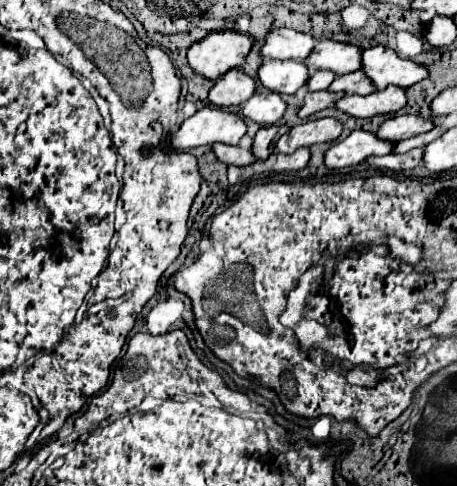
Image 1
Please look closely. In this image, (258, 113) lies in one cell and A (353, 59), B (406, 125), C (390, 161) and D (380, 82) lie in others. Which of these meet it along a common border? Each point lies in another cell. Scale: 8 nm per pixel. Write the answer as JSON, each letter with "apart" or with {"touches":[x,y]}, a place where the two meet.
{"A":"apart","B":"apart","C":"apart","D":"apart"}

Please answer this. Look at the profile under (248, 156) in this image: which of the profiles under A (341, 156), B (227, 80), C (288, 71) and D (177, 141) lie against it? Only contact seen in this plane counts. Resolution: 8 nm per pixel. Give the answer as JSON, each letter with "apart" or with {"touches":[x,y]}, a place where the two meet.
{"A":"apart","B":"apart","C":"apart","D":{"touches":[224,143]}}

